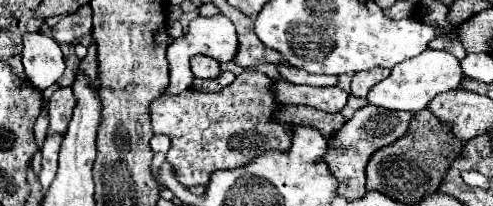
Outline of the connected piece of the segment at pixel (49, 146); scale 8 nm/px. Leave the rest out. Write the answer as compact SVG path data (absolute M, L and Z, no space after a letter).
M50 135L44 141L44 147L42 147L42 173L40 173L40 183L42 183L44 189L50 187L52 179L56 175L61 142L62 135Z

